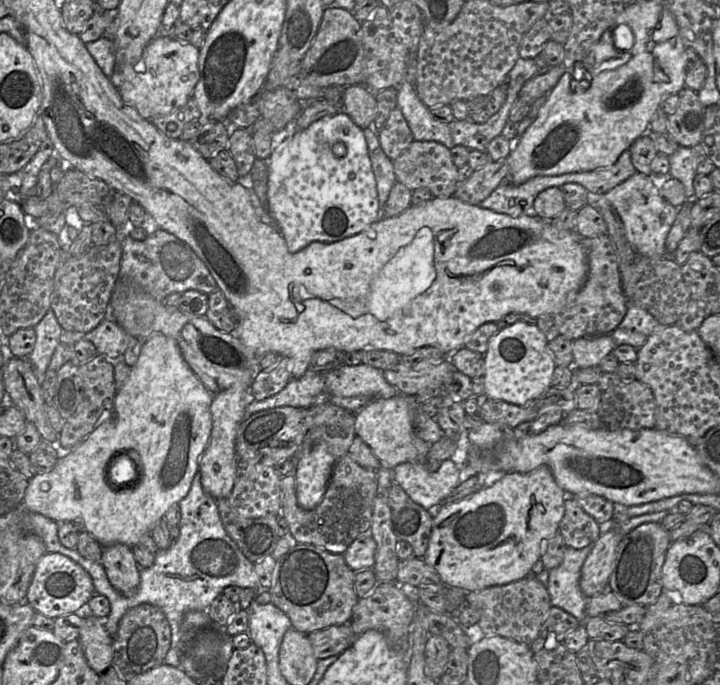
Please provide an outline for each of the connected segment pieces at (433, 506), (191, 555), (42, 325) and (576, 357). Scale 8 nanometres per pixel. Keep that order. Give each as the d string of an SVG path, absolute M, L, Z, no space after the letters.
M451 459L444 460L435 472L428 471L424 463L405 462L393 468L393 481L413 502L435 512L460 484L460 473L460 466Z
M199 471L192 480L189 492L179 502L179 510L178 538L172 541L169 548L157 551L152 566L140 569L140 585L136 594L131 597L123 596L111 585L100 562L87 560L76 549L64 547L58 538L59 524L55 521L38 513L23 511L19 515L19 531L21 534L33 533L39 536L48 553L64 555L87 571L92 578L95 594L105 596L110 602L110 613L104 620L104 626L113 638L118 632L120 620L128 610L143 603L159 607L171 627L171 647L164 658L164 663L178 667L182 650L181 621L186 612L206 611L211 602L222 594L227 586L252 588L258 592L261 590L254 571L254 563L243 555L225 531L216 499L204 491Z
M51 308L33 328L36 332L36 342L27 360L30 362L39 383L42 384L52 355L60 343L63 329Z
M611 334L584 337L573 341L573 366L586 368L598 366L601 360L616 347Z

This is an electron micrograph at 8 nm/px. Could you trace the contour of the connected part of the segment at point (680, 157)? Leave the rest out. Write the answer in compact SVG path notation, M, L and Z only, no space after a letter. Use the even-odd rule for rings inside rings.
M698 144L694 147L679 146L669 157L669 176L678 179L685 188L687 199L695 198L694 178L697 174L698 157L704 153L703 146Z

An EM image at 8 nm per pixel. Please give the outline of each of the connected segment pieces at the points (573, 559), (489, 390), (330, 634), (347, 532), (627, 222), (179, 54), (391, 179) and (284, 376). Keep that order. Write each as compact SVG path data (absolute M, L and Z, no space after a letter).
M591 544L582 549L567 546L562 563L548 571L547 590L552 606L573 615L584 626L588 617L586 605L590 598L583 594L579 582L581 568L593 546Z
M519 321L495 333L484 354L484 397L523 406L546 393L556 367L548 344L537 324Z
M344 623L310 632L307 637L315 657L325 659L330 656L339 656L351 645L356 635L350 623Z
M348 454L340 458L339 460L336 461L332 474L330 477L330 481L327 485L327 489L325 491L325 494L321 500L321 502L312 510L305 510L301 508L298 503L297 503L297 498L296 498L296 482L294 476L291 475L285 475L281 478L280 480L280 488L281 488L281 515L282 517L287 521L288 527L289 527L289 533L293 536L295 541L299 544L306 544L306 545L314 545L317 547L321 547L326 549L329 552L332 553L340 553L344 554L348 546L360 535L365 532L369 532L371 528L371 523L372 523L372 513L373 513L373 503L374 503L374 496L377 491L377 481L376 481L376 471L370 470L367 468L364 468L360 466L358 463L356 463Z
M636 172L605 194L606 199L619 215L625 236L635 251L655 259L672 258L666 252L665 243L678 214L678 208L660 195L659 183L662 179Z
M157 35L145 47L139 62L132 66L116 67L110 79L123 101L134 107L143 118L151 120L186 105L200 78L199 52L200 49L192 43Z
M365 128L363 132L368 146L369 157L376 179L378 200L382 210L391 189L397 182L393 161L383 152L378 135L371 128Z
M281 357L279 363L271 371L260 371L251 385L251 395L255 401L269 398L287 385L291 379L288 371L289 359Z

